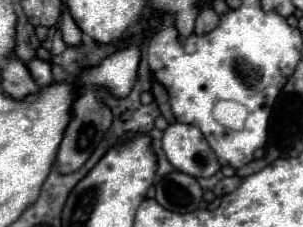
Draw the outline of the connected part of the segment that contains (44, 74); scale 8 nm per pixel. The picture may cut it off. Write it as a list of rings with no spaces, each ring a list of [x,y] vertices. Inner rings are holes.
[[[32,58],[32,60],[28,62],[28,70],[30,70],[34,82],[36,82],[40,88],[44,88],[44,86],[48,86],[48,84],[52,82],[52,72],[50,72],[50,64],[48,64],[48,62],[44,62],[44,60],[40,60],[40,58]]]

